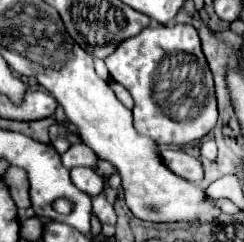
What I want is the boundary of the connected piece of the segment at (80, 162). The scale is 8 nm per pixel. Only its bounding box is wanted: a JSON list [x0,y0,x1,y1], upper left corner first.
[62,144,98,168]

